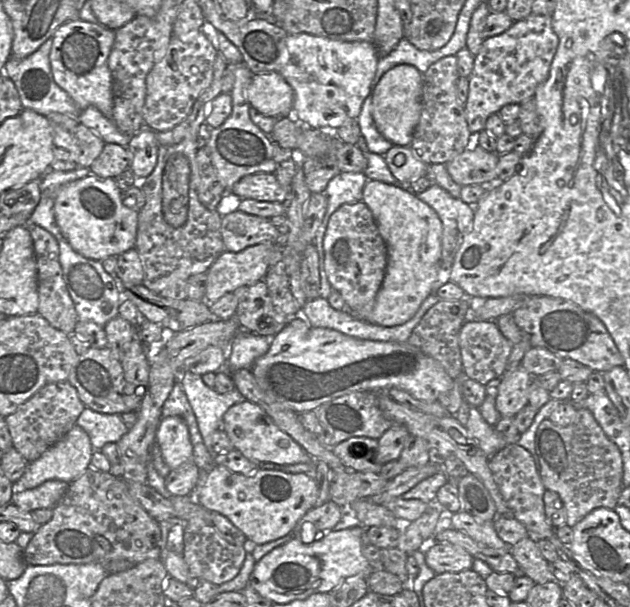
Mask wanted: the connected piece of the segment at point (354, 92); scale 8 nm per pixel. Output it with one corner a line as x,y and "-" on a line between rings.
306,33
288,34
284,45
284,65
279,74
294,92
293,117
300,124
319,130
337,130
347,120
357,119
370,92
379,57
369,41
345,42

